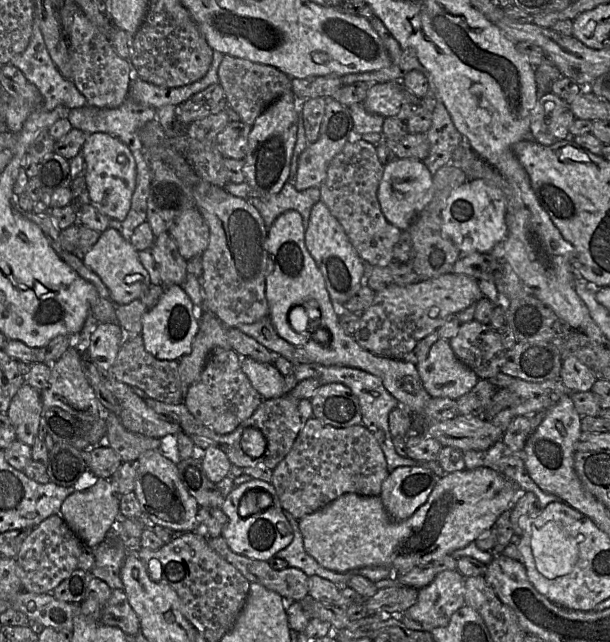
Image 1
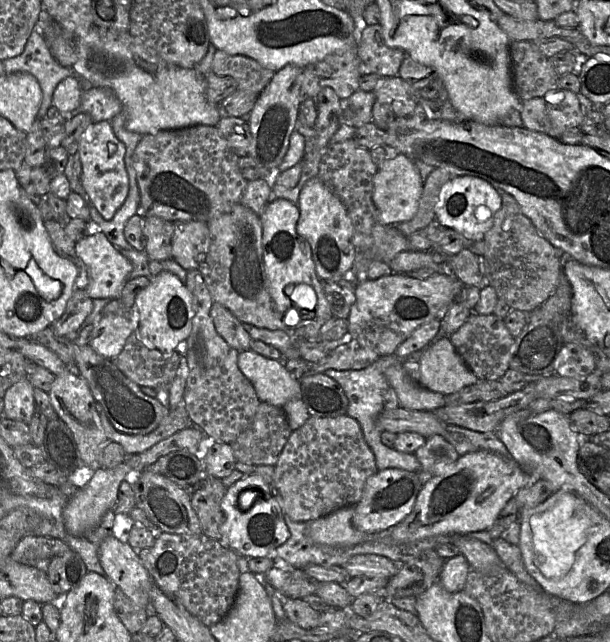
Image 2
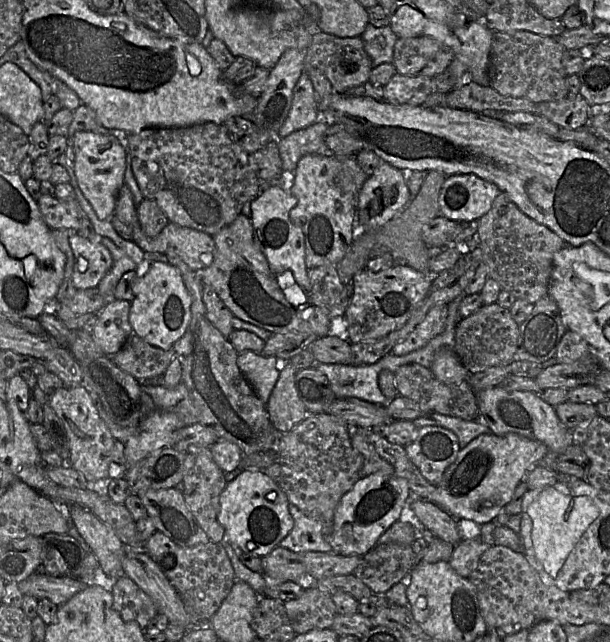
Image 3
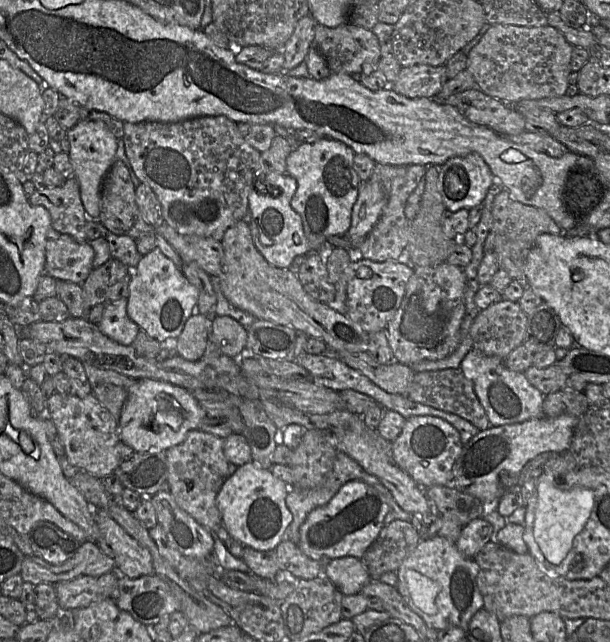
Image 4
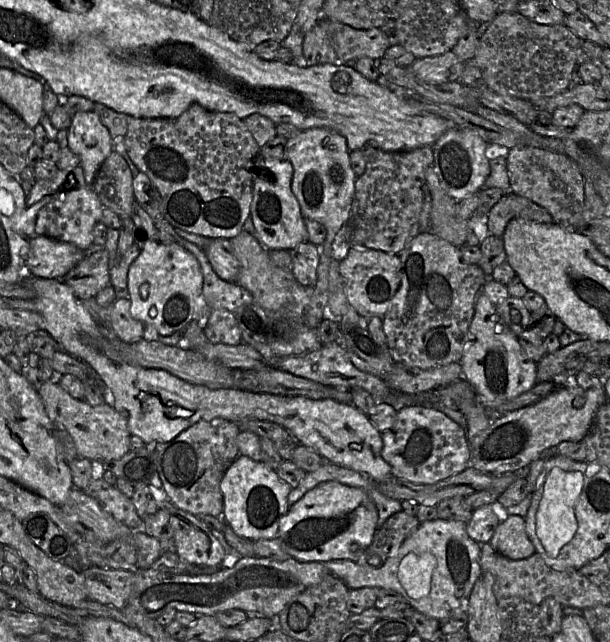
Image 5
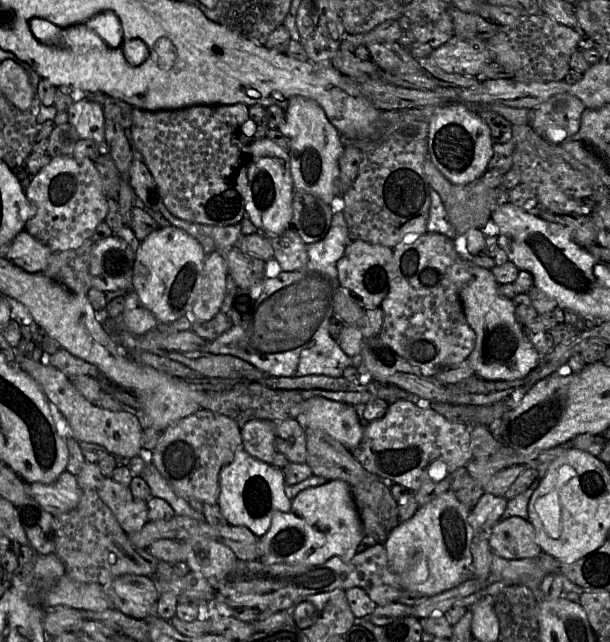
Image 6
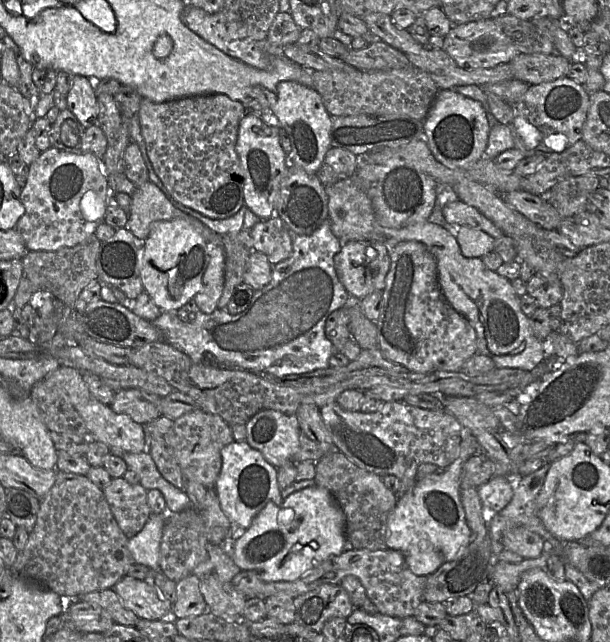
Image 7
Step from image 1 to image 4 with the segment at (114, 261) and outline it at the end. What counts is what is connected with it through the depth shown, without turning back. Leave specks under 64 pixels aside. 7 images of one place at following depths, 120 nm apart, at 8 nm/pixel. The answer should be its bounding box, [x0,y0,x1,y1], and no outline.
[44,234,94,284]

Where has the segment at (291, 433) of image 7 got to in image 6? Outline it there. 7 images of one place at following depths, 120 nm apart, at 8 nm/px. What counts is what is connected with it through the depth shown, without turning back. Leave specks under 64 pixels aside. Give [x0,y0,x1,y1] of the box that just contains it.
[241,420,276,464]

